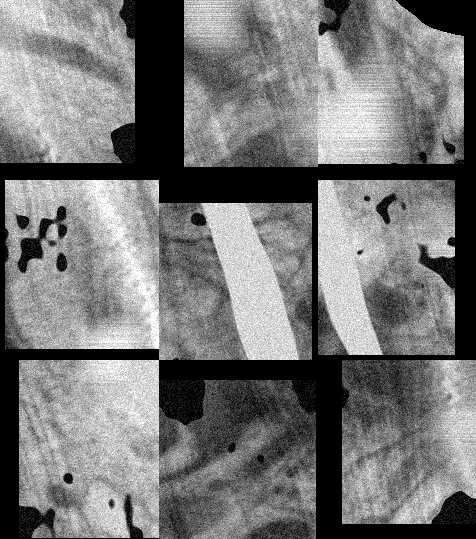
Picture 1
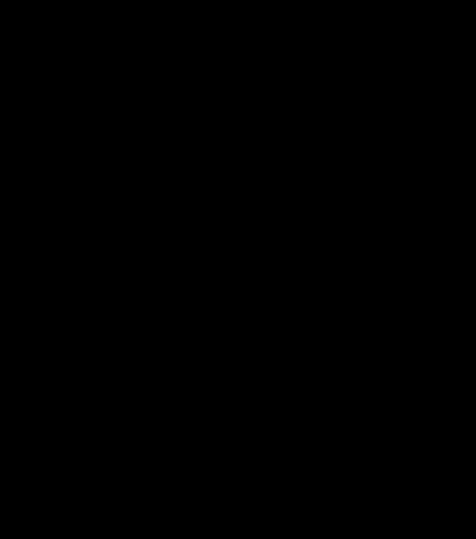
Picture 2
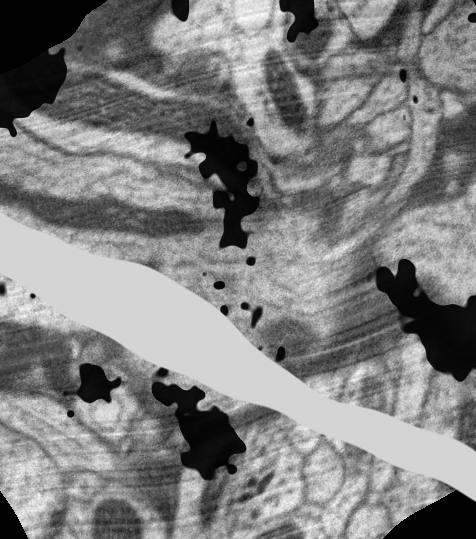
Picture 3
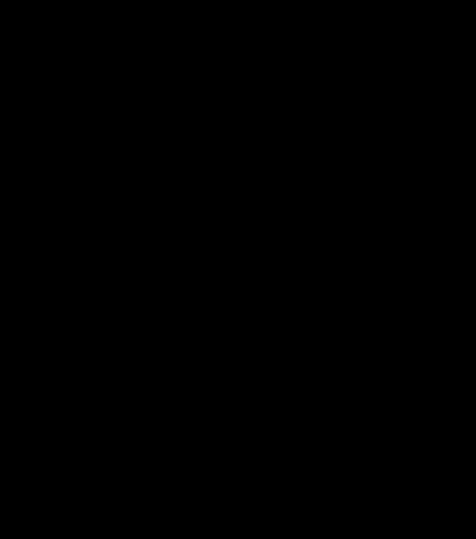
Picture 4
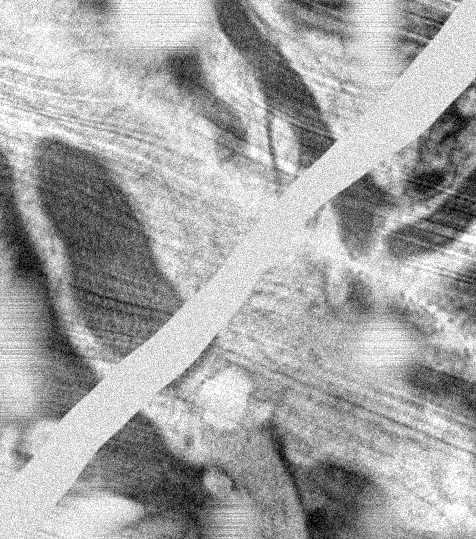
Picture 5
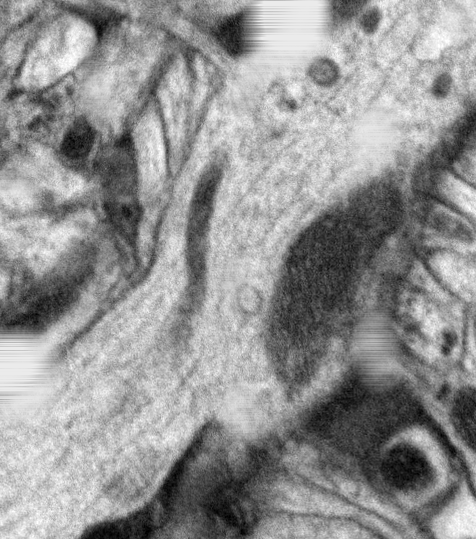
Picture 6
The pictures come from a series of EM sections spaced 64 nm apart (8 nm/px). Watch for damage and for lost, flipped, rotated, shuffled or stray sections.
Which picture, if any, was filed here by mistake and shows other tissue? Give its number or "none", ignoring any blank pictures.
none

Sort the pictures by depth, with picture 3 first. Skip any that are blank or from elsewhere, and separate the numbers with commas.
3, 1, 6, 5

